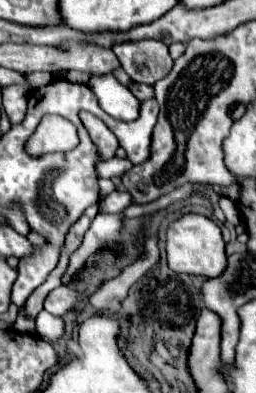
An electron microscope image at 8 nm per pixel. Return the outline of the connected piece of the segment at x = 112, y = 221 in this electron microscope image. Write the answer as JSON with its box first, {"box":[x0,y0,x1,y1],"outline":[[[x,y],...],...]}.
{"box":[61,213,123,285],"outline":[[[99,213],[91,221],[91,227],[85,233],[81,247],[71,255],[69,267],[67,267],[65,275],[61,277],[61,283],[67,285],[71,281],[71,275],[77,271],[77,267],[81,267],[85,263],[85,259],[89,255],[93,255],[97,249],[101,249],[103,245],[115,245],[121,239],[121,229],[123,229],[123,213],[115,213],[115,215]]]}

